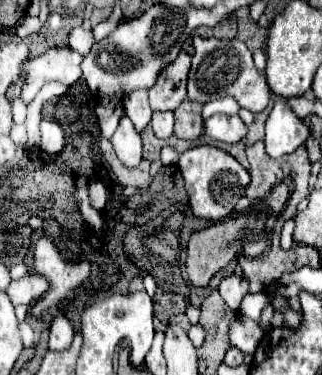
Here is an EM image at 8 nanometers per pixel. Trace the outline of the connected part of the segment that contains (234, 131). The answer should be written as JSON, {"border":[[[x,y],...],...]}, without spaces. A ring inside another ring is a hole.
{"border":[[[217,113],[205,121],[205,135],[223,143],[237,143],[247,135],[247,125],[239,115]]]}

